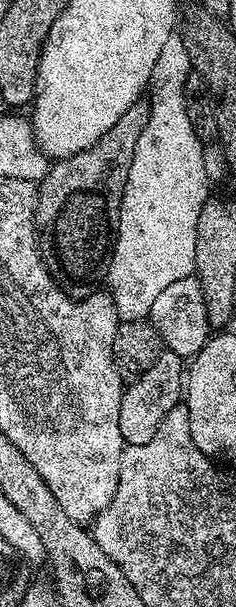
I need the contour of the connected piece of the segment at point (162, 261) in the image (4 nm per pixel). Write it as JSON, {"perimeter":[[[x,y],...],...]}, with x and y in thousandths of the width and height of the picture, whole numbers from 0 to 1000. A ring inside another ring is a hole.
{"perimeter":[[[712,51],[699,77],[674,84],[665,109],[640,112],[644,133],[631,140],[640,186],[547,273],[547,293],[521,310],[521,329],[504,334],[504,379],[487,384],[487,405],[470,412],[470,432],[453,438],[449,473],[508,529],[614,527],[636,522],[648,498],[729,465],[814,453],[826,445],[835,412],[835,359],[886,328],[877,316],[877,270],[860,265],[864,232],[835,227],[818,201],[784,181],[775,138],[818,117],[809,97],[771,58],[754,51]]]}

